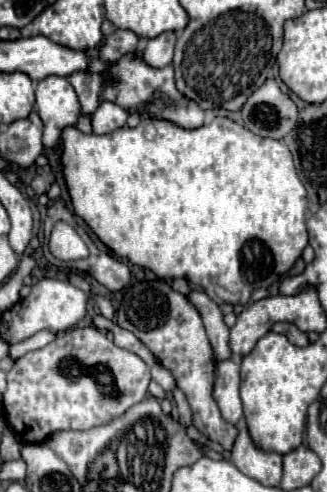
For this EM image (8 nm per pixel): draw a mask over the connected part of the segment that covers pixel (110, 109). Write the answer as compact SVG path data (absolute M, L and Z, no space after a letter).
M101 102L101 106L91 114L93 132L95 134L109 134L117 128L123 128L127 124L129 112L113 102Z

